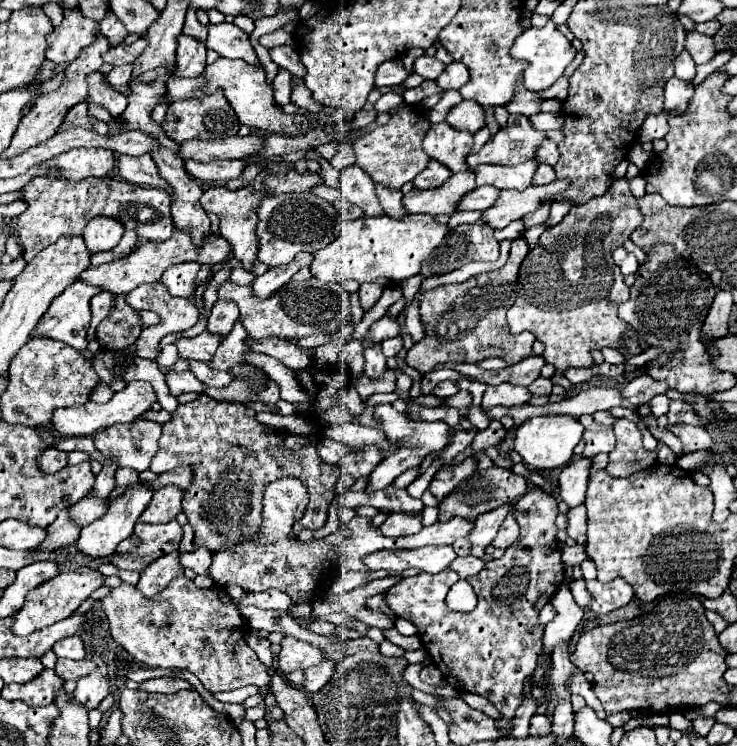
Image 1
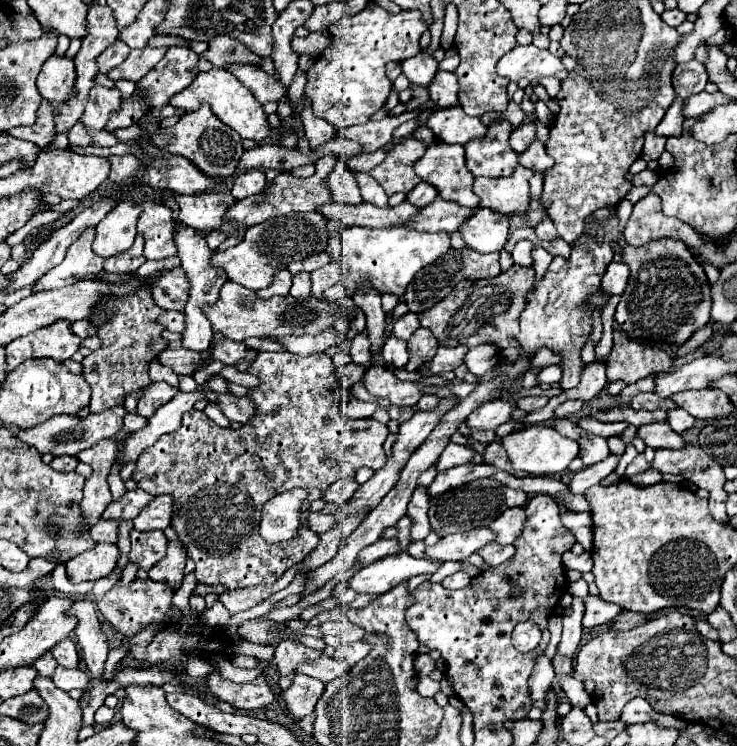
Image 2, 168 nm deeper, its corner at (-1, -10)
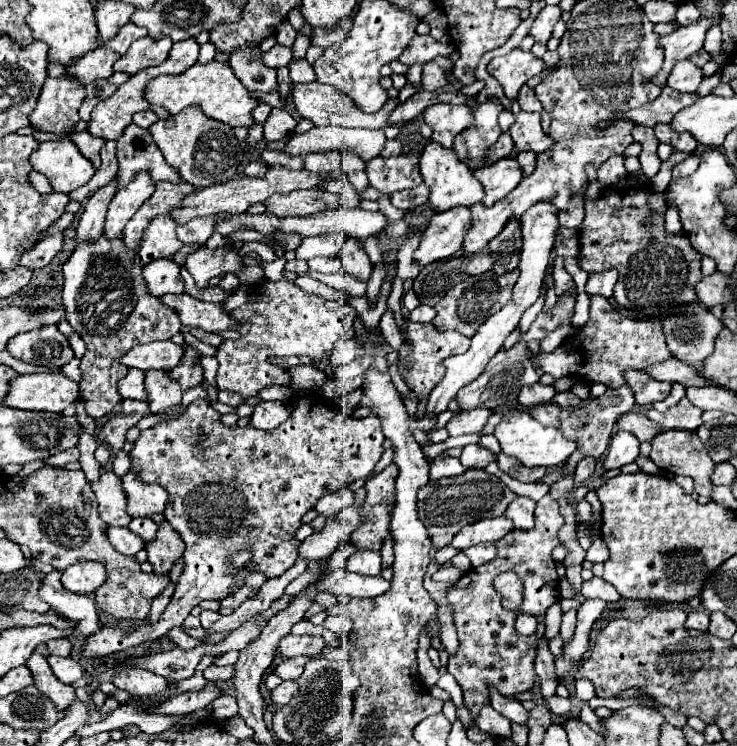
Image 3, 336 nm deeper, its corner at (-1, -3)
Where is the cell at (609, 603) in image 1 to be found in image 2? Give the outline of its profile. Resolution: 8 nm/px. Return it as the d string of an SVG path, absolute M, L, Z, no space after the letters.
M595 596L585 598L585 608L587 610L585 610L585 618L583 618L583 628L593 628L597 624L605 624L621 612L621 608L617 604L605 602Z

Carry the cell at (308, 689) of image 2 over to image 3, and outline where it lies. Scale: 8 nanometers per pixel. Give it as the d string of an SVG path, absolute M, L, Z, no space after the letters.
M283 681L279 687L275 687L273 689L273 703L275 705L287 705L291 699L293 699L293 695L297 695L297 691L299 691L301 687L297 687L297 681Z

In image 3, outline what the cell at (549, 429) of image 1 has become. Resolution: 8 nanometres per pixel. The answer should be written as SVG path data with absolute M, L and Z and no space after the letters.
M507 411L503 421L497 425L497 429L493 431L493 435L497 437L497 441L501 443L501 451L505 455L511 455L515 459L519 459L525 467L557 467L563 465L569 455L577 449L577 443L573 443L567 437L561 437L561 431L555 427L545 427L541 423L537 423L527 411Z

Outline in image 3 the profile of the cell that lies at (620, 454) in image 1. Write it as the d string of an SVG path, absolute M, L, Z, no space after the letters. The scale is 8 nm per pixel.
M667 430L651 441L651 459L657 467L673 475L689 475L695 481L699 495L711 497L713 483L711 473L717 465L705 451L696 432Z

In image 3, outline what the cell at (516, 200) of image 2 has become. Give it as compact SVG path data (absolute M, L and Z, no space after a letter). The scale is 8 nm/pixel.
M505 157L473 171L473 175L481 181L485 189L483 205L491 207L495 201L505 199L505 195L509 195L509 191L513 191L517 183L521 183L523 167L515 157Z

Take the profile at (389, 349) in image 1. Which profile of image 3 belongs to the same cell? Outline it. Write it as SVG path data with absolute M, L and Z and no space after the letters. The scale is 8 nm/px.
M387 309L381 317L381 323L379 323L379 331L383 335L383 339L395 349L399 351L403 347L403 337L401 337L401 331L399 327L395 325L395 319L393 319L393 313Z

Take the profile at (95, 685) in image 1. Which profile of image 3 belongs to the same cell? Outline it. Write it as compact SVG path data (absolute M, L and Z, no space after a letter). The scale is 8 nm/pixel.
M53 571L45 575L41 581L39 597L51 605L51 609L65 617L65 619L75 619L75 635L79 639L89 639L89 635L95 635L95 631L101 629L99 617L97 617L97 607L89 595L77 595L73 591L65 591L61 585L61 573Z

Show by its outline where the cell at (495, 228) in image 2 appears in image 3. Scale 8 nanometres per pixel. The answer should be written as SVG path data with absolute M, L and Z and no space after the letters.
M455 207L435 215L421 237L413 259L423 267L427 263L453 257L461 251L461 241L469 233L469 223L473 223L469 215L469 207Z

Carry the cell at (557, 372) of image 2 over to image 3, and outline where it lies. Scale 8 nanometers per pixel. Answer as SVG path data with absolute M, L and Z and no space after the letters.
M601 295L591 297L591 317L589 323L575 333L573 337L565 339L563 345L559 345L553 353L539 355L539 365L545 373L559 377L579 377L583 381L599 381L609 385L611 389L617 389L625 383L625 369L629 367L651 367L653 363L661 363L665 359L673 359L669 355L669 349L665 345L665 335L661 331L661 325L651 319L637 320L623 317L609 299Z

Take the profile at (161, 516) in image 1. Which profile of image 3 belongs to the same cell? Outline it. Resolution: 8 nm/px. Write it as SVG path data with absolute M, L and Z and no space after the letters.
M131 469L121 481L127 493L127 513L131 517L149 517L155 513L163 513L167 491L161 485L145 485L137 477L135 469Z

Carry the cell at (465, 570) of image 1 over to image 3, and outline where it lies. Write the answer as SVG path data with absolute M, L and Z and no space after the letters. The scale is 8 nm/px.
M443 565L443 567L439 567L439 569L431 575L431 579L433 579L433 581L441 581L441 583L455 583L461 575L463 575L461 569L457 569L457 567L453 567L453 565Z

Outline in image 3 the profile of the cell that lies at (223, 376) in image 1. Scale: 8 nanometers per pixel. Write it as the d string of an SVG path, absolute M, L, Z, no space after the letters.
M261 401L261 403L257 403L253 407L249 425L257 427L257 429L275 429L283 421L287 421L289 413L291 413L291 405L289 403L283 403L283 401Z

